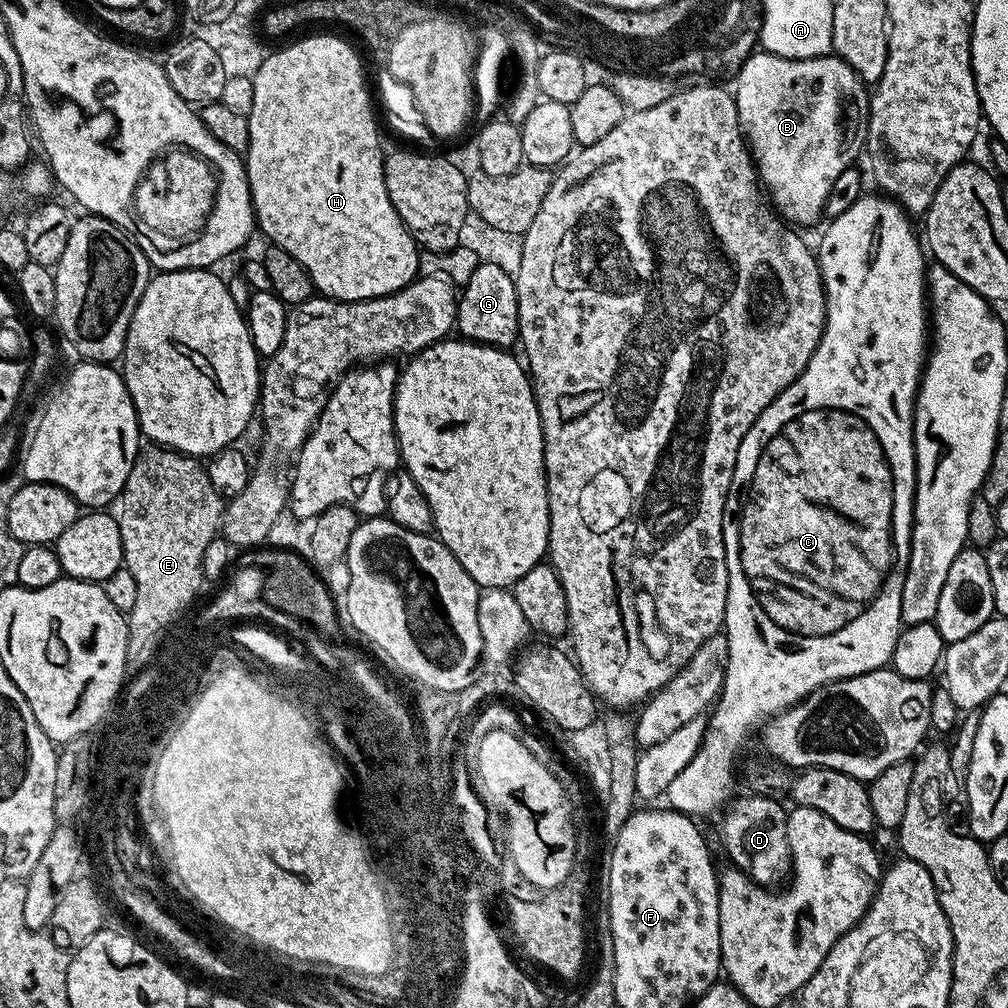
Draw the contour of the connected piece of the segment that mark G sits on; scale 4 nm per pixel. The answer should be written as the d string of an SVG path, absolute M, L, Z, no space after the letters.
M480 262L470 276L468 284L463 285L456 305L456 328L459 335L466 340L474 340L478 344L493 344L495 348L511 349L517 343L520 334L518 322L518 298L514 276L502 270L497 264Z

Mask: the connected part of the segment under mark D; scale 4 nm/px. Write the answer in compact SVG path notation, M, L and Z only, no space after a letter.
M744 794L738 800L731 805L732 813L725 818L720 828L724 835L724 848L732 859L729 861L754 883L763 888L779 889L792 875L792 851L788 837L789 809L783 808L785 805L781 801L765 796Z

